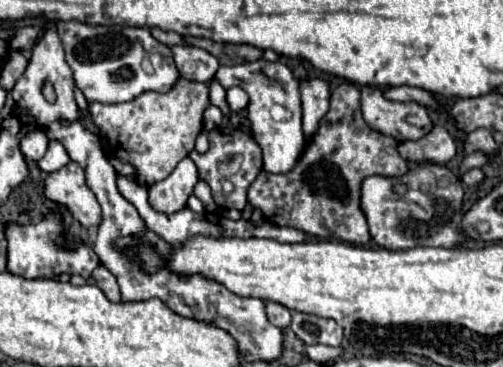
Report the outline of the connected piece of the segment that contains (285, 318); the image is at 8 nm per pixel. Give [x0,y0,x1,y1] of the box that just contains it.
[266,303,290,329]

